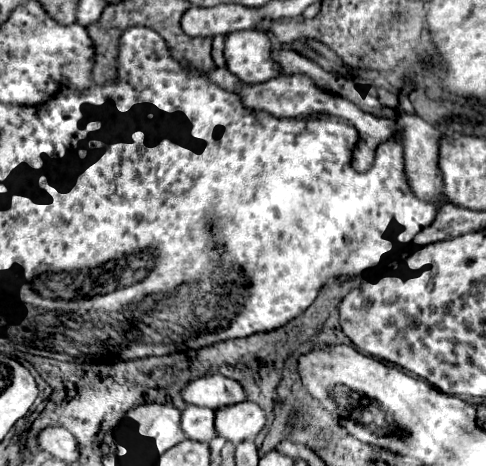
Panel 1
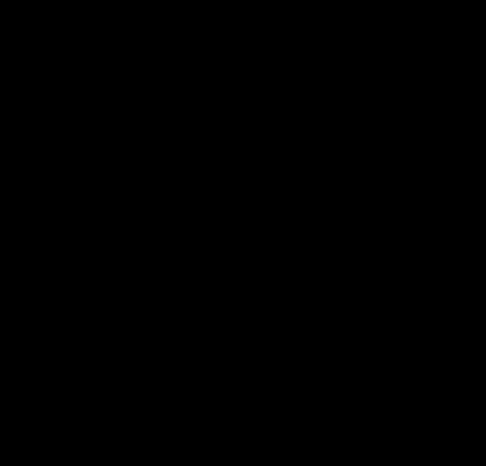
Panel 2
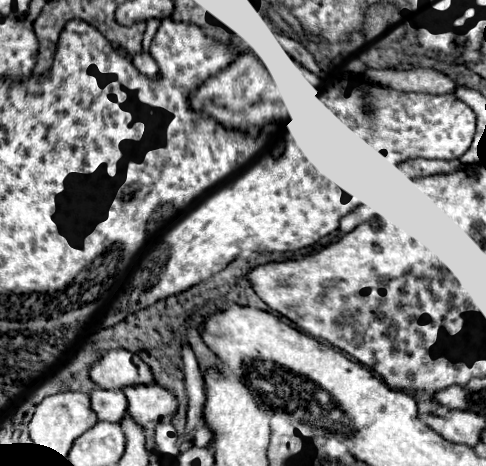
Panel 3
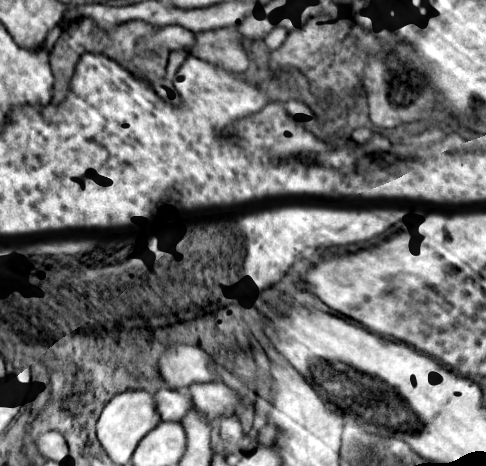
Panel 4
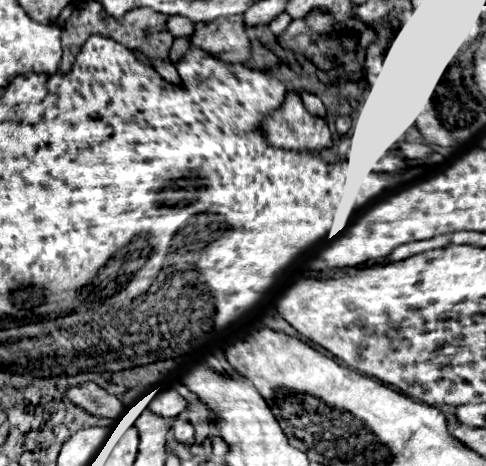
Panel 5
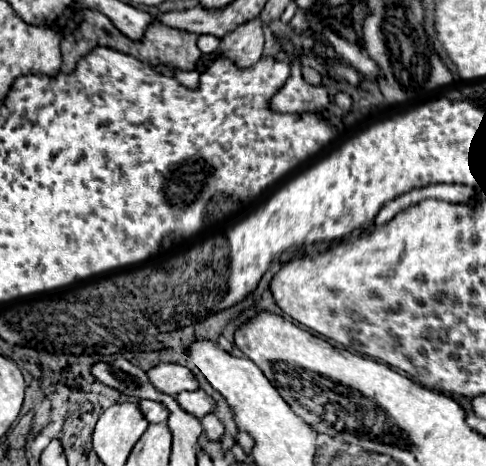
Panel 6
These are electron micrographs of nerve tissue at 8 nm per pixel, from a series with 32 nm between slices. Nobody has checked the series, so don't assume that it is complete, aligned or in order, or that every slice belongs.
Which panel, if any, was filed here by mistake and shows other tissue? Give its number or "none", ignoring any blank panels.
none

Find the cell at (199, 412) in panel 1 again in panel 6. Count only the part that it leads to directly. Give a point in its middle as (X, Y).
(155, 414)

